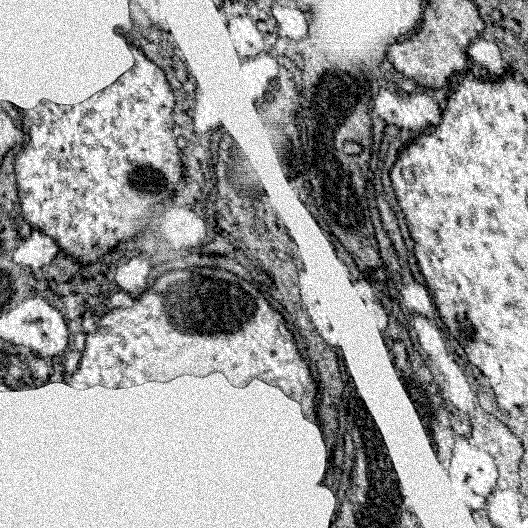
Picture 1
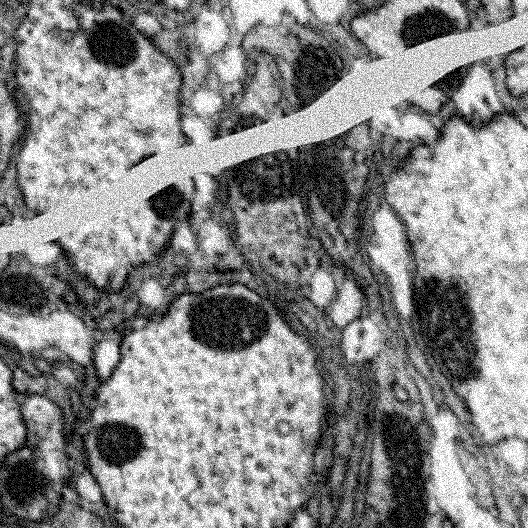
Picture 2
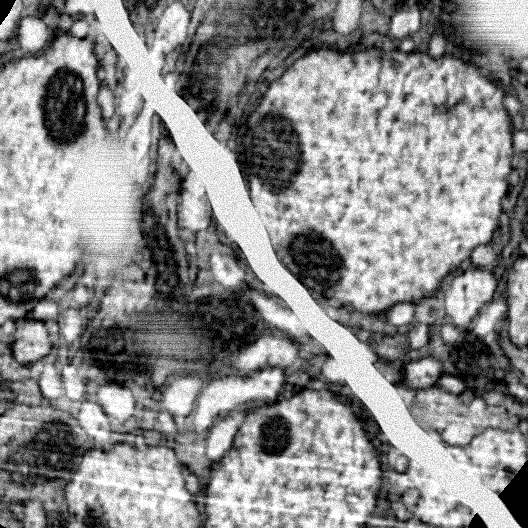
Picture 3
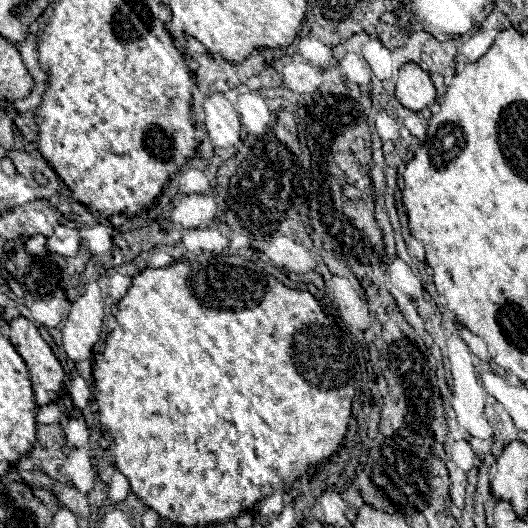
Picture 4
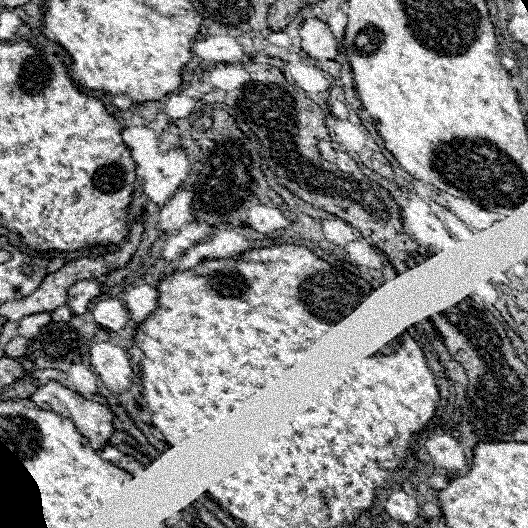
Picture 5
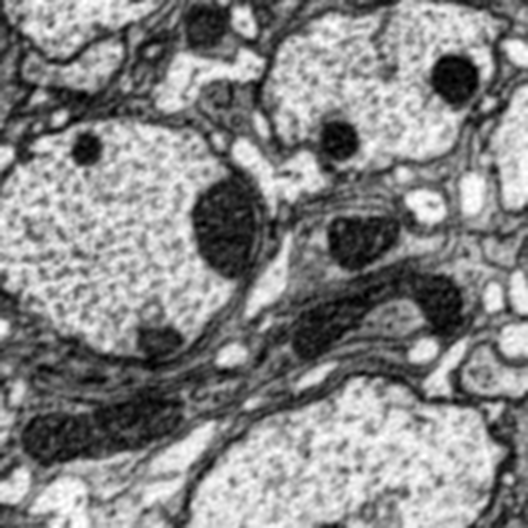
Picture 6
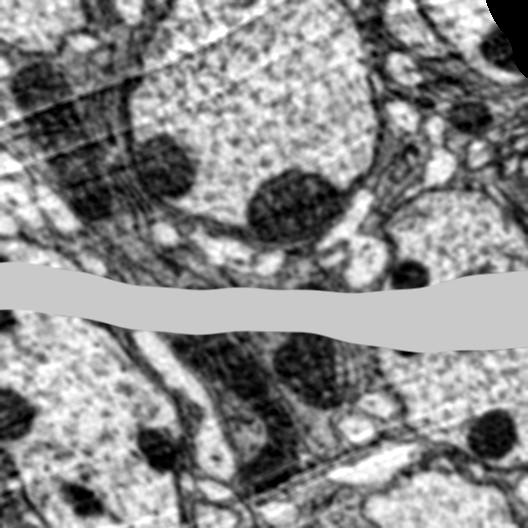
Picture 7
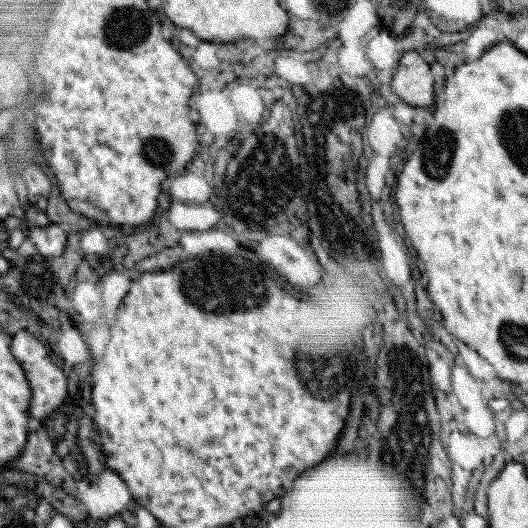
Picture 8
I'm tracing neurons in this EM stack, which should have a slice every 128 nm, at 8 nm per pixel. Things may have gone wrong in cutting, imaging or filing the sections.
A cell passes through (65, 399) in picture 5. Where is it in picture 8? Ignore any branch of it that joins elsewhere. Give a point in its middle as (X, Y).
(49, 384)

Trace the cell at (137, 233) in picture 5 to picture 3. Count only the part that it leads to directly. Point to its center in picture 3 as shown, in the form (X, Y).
(459, 423)

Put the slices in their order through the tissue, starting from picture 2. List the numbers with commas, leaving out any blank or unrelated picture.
2, 1, 6, 7, 8, 4, 3, 5

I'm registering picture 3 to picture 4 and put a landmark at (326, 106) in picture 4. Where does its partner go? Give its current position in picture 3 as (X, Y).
(115, 375)

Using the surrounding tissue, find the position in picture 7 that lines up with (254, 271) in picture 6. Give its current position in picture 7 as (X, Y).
(255, 240)

